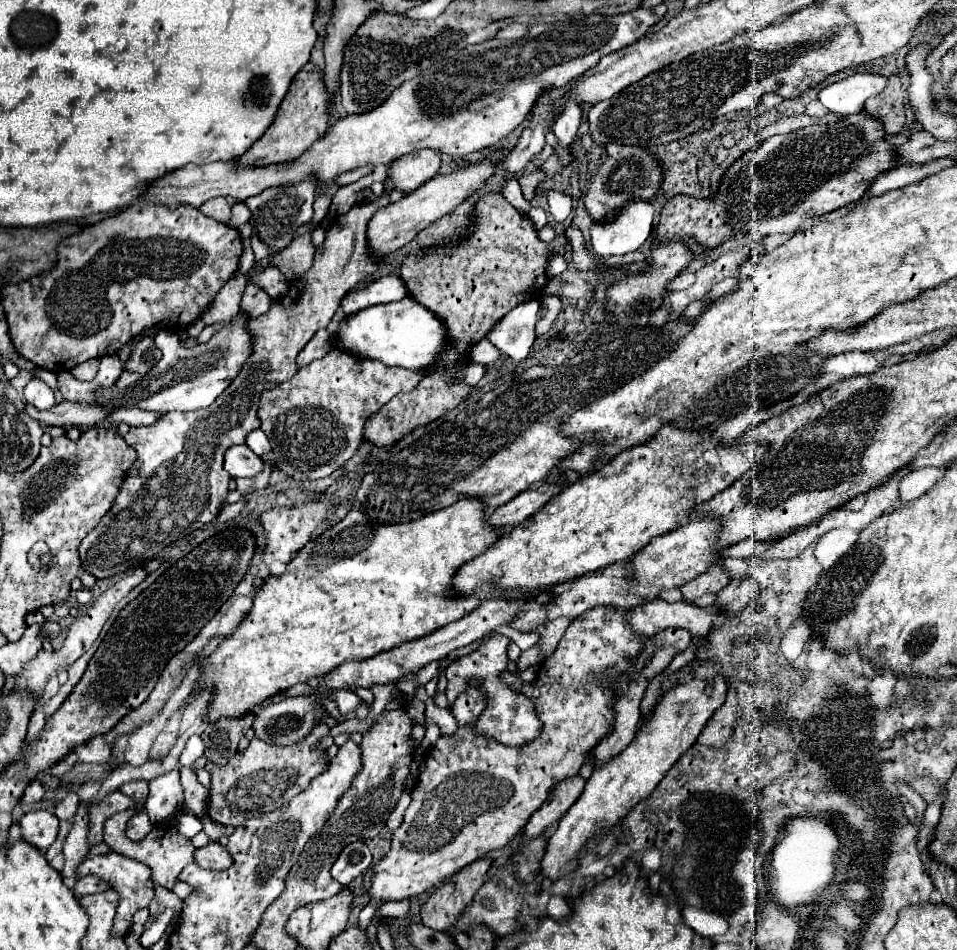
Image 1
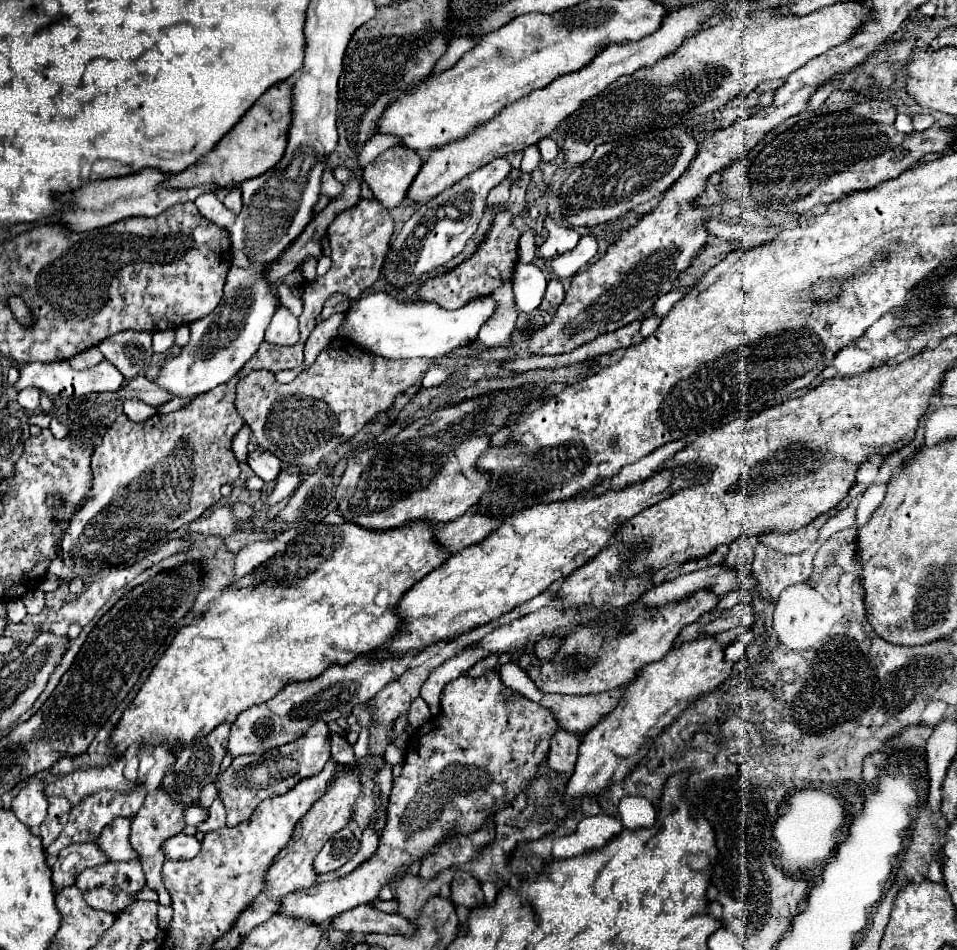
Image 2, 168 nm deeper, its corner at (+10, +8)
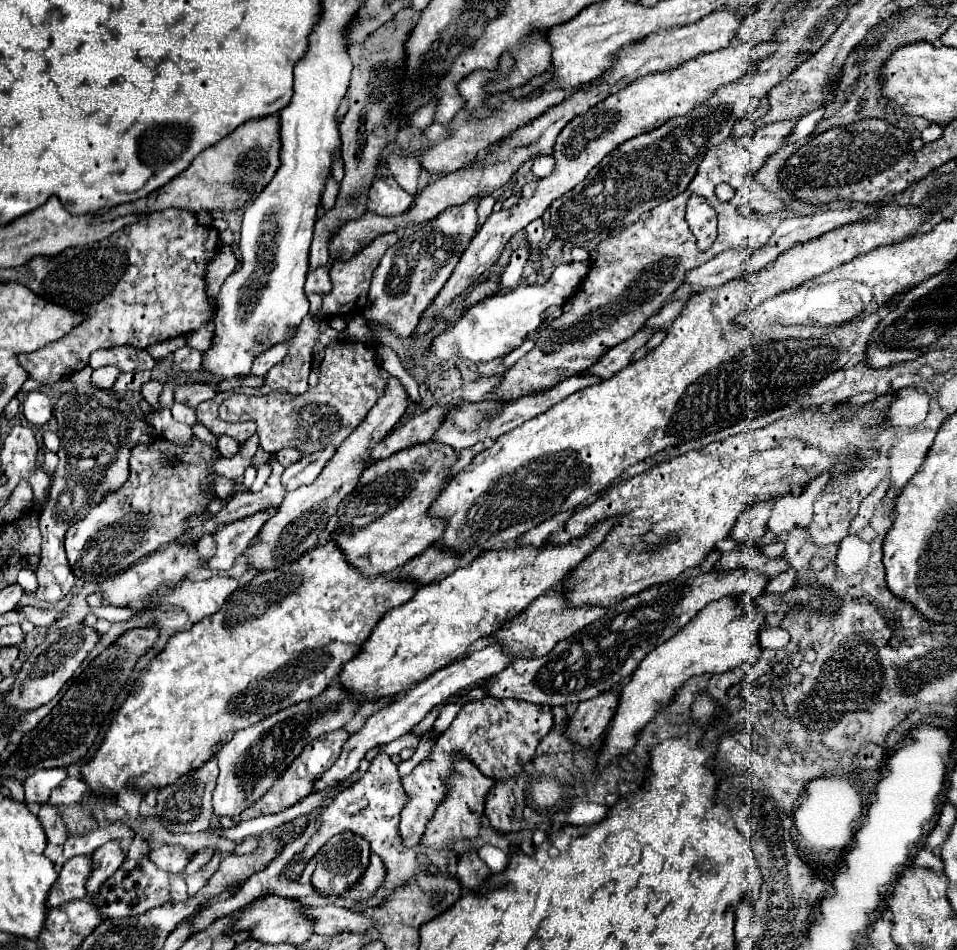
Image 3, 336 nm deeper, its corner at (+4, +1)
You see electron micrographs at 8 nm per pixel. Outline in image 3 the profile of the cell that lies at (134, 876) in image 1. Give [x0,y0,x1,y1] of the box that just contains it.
[47,856,93,906]

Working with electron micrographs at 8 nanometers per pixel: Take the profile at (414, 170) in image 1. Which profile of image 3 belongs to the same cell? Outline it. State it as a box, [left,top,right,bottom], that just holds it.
[367,176,415,216]

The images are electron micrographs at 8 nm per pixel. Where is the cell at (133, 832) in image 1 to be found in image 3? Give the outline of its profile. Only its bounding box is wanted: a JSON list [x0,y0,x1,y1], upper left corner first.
[87,840,125,900]

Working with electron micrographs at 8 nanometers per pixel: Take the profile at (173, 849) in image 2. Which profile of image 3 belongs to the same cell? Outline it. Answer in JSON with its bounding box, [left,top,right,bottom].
[149,844,195,872]

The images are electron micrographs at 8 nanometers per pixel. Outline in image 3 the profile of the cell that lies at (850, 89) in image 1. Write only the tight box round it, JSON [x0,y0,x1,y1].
[791,108,825,142]

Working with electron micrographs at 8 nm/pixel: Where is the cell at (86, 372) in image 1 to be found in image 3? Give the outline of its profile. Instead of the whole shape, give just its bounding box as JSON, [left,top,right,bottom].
[91,366,119,390]

